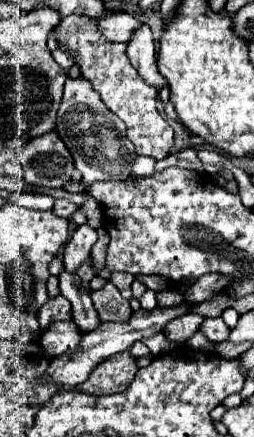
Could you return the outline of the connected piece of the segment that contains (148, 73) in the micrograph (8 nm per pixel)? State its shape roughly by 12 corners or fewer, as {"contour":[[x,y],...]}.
{"contour":[[141,25],[127,45],[131,65],[155,89],[167,87],[157,71],[151,29]]}

